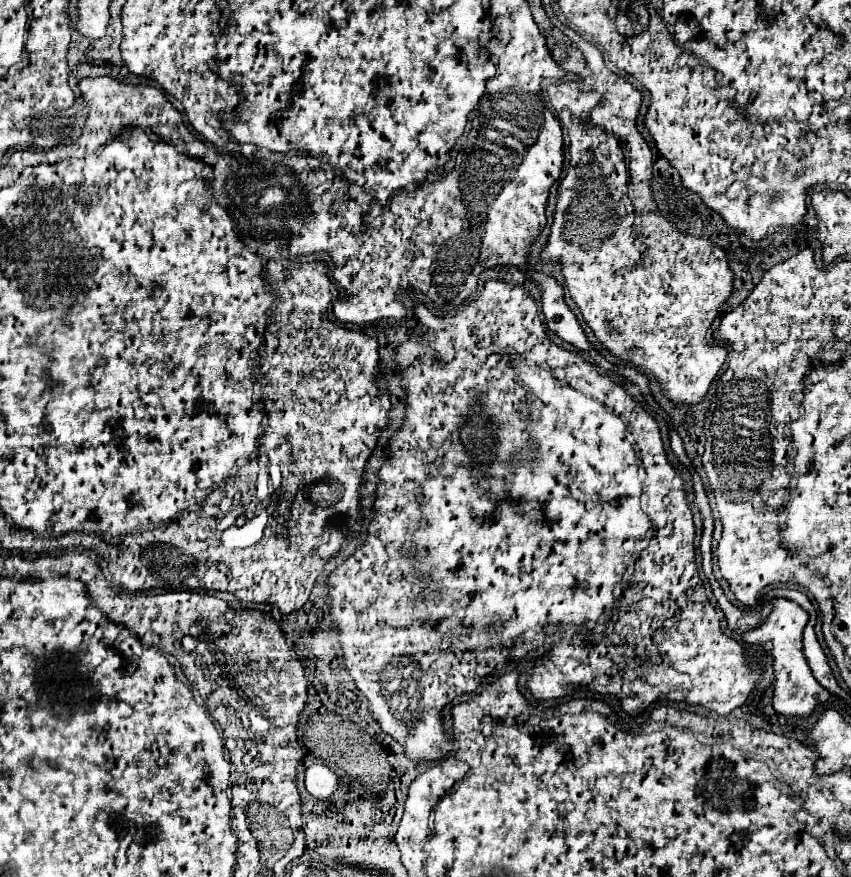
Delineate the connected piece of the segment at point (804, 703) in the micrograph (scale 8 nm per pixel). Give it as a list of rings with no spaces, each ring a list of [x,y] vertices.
[[[772,598],[770,604],[772,604],[770,616],[760,626],[744,632],[742,638],[752,646],[768,644],[768,648],[772,648],[770,654],[774,656],[774,670],[776,670],[774,698],[772,698],[774,708],[786,716],[810,716],[818,704],[828,704],[832,700],[832,694],[816,682],[802,654],[802,630],[808,622],[808,612],[786,598]]]

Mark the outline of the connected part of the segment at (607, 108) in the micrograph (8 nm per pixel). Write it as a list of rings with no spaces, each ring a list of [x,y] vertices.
[[[566,28],[564,32],[584,54],[588,66],[592,68],[594,72],[594,90],[592,92],[582,92],[578,86],[574,86],[574,82],[564,82],[564,84],[558,84],[558,86],[548,86],[548,96],[550,96],[550,102],[558,114],[558,120],[562,122],[562,126],[568,130],[568,134],[578,134],[578,144],[582,144],[582,156],[580,156],[580,162],[578,166],[570,168],[566,178],[562,180],[560,184],[560,200],[558,200],[558,206],[556,206],[556,214],[554,214],[554,224],[552,224],[552,234],[550,234],[550,240],[548,240],[548,246],[544,248],[542,252],[542,260],[558,260],[562,264],[562,276],[564,276],[564,282],[574,298],[574,302],[578,304],[584,320],[588,322],[588,326],[594,330],[596,338],[612,352],[616,354],[618,358],[622,360],[628,360],[632,362],[634,366],[644,366],[646,370],[650,370],[662,390],[666,392],[666,396],[674,402],[674,404],[696,404],[704,398],[704,394],[708,392],[714,376],[720,372],[720,368],[724,366],[726,362],[726,350],[722,346],[708,346],[706,344],[706,332],[708,328],[712,326],[714,318],[718,316],[718,306],[730,296],[732,292],[732,272],[728,270],[728,260],[726,260],[726,254],[716,248],[712,242],[708,240],[700,240],[700,238],[694,238],[694,236],[688,236],[684,232],[678,232],[674,228],[672,222],[668,222],[664,216],[660,216],[658,212],[658,206],[656,202],[652,200],[652,192],[650,192],[650,178],[652,178],[652,152],[646,144],[646,140],[642,138],[642,134],[638,132],[638,126],[636,126],[636,118],[638,118],[638,112],[640,112],[640,106],[642,106],[642,92],[638,88],[634,88],[630,82],[626,82],[622,76],[614,74],[614,72],[608,70],[604,66],[604,60],[602,60],[602,54],[596,50],[596,46],[592,46],[590,42],[586,42],[580,34],[576,34],[572,28]]]

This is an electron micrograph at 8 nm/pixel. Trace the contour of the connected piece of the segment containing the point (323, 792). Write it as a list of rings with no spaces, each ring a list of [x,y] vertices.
[[[312,764],[304,772],[304,786],[312,796],[322,800],[334,794],[334,790],[338,788],[338,778],[334,772],[330,772],[330,768],[322,764]]]

